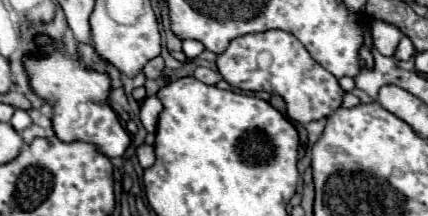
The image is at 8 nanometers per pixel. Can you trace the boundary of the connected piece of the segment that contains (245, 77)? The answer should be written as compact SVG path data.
M268 30L262 34L246 34L234 38L218 56L216 66L222 78L234 88L246 92L264 90L282 96L282 100L286 102L286 116L292 122L300 124L330 116L342 106L342 98L346 94L340 88L338 80L312 60L302 42L298 42L298 38L284 30Z

